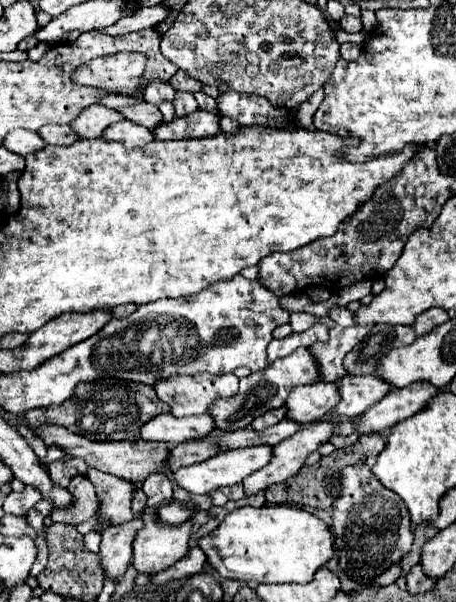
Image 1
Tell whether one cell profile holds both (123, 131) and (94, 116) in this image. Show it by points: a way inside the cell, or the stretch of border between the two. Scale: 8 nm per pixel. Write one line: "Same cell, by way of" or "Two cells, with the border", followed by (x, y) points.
Two cells, with the border (102, 136), (103, 131), (106, 131), (107, 127), (110, 127), (113, 123), (118, 123), (119, 121), (125, 119)

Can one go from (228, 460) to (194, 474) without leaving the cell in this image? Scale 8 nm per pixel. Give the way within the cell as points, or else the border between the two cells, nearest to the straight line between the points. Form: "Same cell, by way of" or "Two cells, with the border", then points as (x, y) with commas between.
Same cell, by way of (230, 472)

